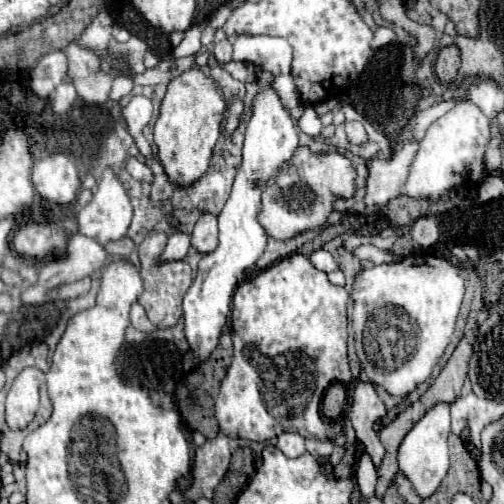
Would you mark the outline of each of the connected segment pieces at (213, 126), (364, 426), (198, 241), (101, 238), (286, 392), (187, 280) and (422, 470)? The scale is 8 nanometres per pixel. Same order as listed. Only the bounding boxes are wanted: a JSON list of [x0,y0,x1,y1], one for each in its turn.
[[155,67,225,189],[349,381,385,469],[191,215,217,253],[77,167,133,245],[215,253,351,447],[139,231,191,327],[399,403,451,497]]

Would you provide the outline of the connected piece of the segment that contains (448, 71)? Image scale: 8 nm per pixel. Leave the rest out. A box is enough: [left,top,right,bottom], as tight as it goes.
[435,45,461,85]

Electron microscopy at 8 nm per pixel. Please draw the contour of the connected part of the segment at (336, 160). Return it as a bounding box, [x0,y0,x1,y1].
[261,147,355,239]

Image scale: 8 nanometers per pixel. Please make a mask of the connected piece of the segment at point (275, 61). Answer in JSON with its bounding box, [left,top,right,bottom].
[233,37,293,73]

